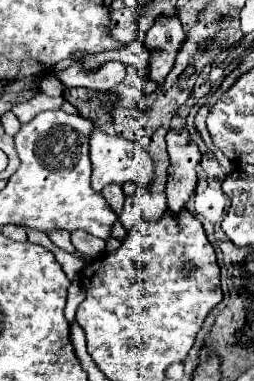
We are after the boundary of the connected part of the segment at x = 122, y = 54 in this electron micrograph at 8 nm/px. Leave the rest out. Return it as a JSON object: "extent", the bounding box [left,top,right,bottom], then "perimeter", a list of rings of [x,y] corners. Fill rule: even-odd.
{"extent":[91,23,149,71],"perimeter":[[[147,23],[139,25],[139,35],[135,41],[123,45],[121,49],[113,49],[113,51],[103,51],[103,53],[95,53],[91,55],[91,59],[99,59],[99,67],[107,61],[121,61],[123,65],[131,65],[137,71],[147,71],[149,69],[149,49],[145,45],[145,31],[147,31]]]}

